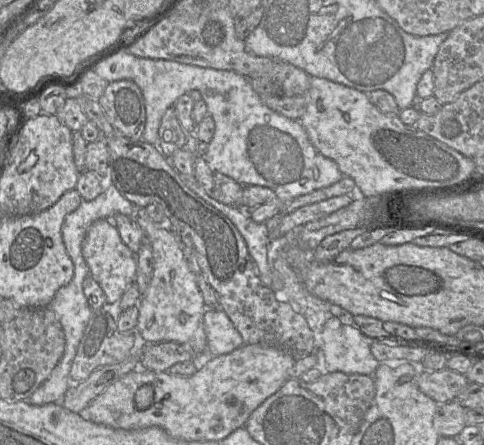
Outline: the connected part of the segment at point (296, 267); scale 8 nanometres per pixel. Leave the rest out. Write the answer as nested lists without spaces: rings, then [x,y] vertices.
[[[294,232],[270,240],[268,243],[268,263],[272,269],[271,289],[279,301],[287,302],[293,310],[302,315],[308,323],[312,332],[322,332],[325,323],[332,318],[330,304],[311,294],[303,283],[304,267],[309,265],[313,259],[313,251],[304,251],[294,244]]]

